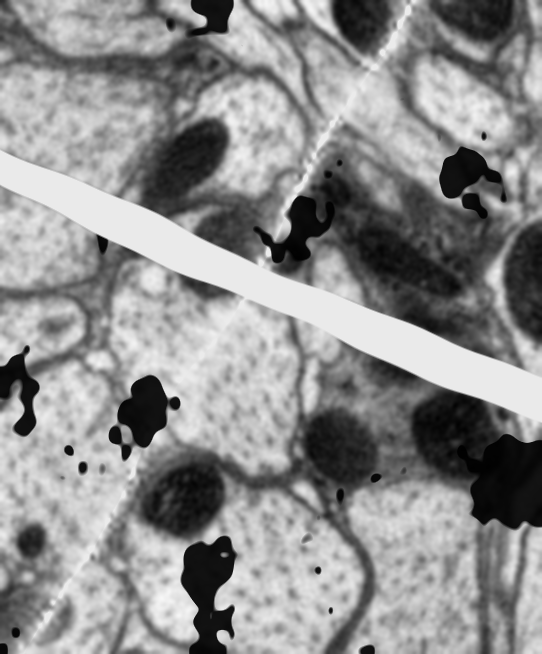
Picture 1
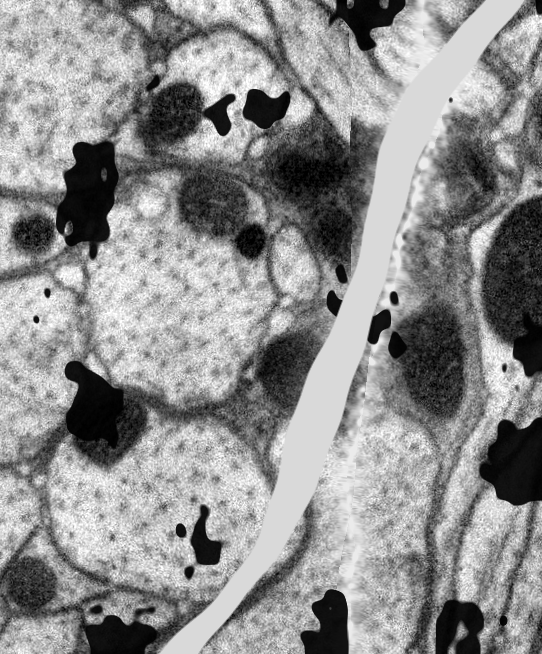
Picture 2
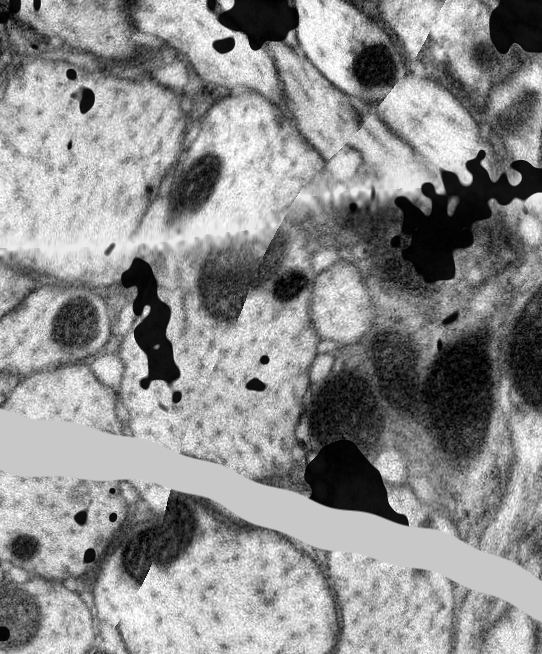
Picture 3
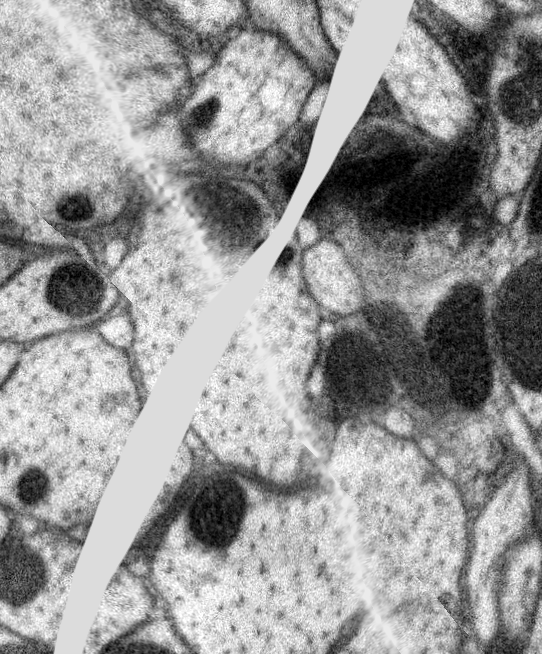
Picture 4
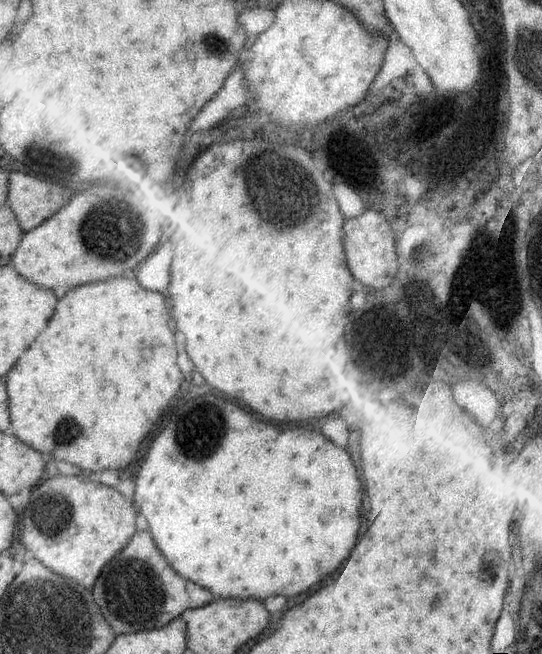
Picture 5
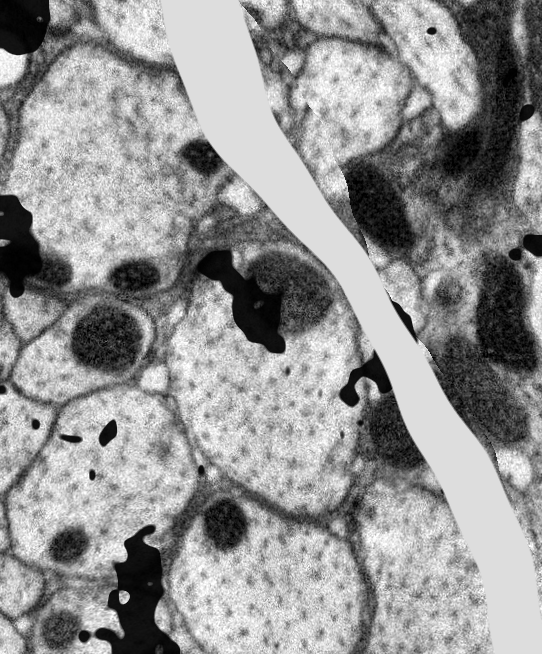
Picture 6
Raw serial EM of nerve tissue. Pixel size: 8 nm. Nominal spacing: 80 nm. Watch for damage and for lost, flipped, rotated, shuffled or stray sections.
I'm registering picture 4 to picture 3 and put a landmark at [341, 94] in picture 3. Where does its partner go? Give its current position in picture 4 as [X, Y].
[319, 1]

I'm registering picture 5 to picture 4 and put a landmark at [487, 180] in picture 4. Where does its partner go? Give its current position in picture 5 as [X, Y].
[507, 139]

